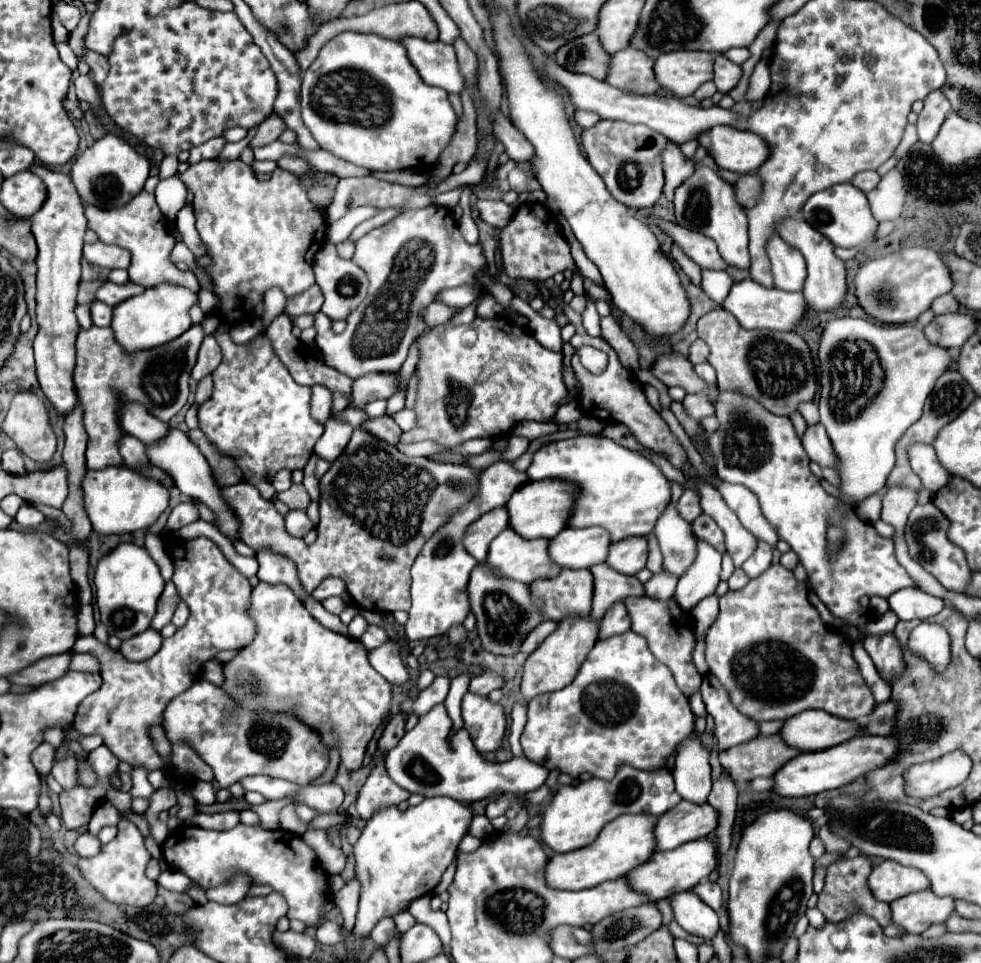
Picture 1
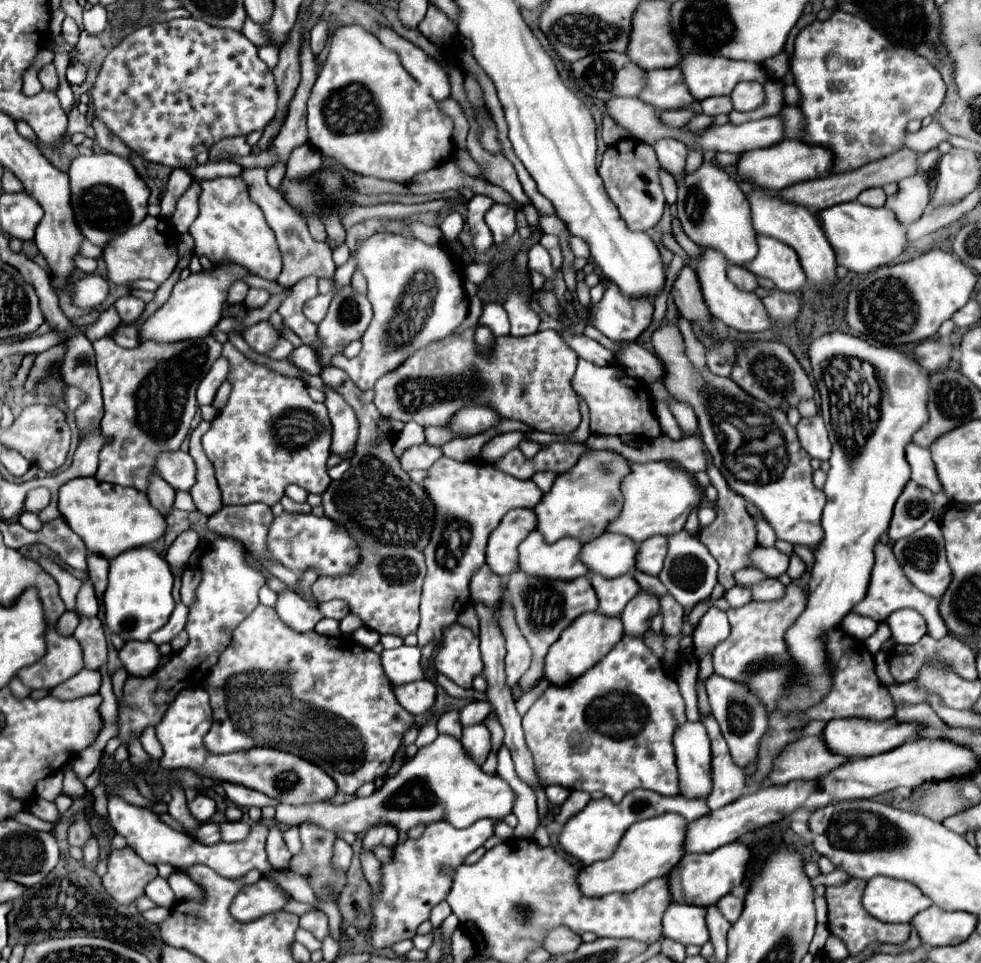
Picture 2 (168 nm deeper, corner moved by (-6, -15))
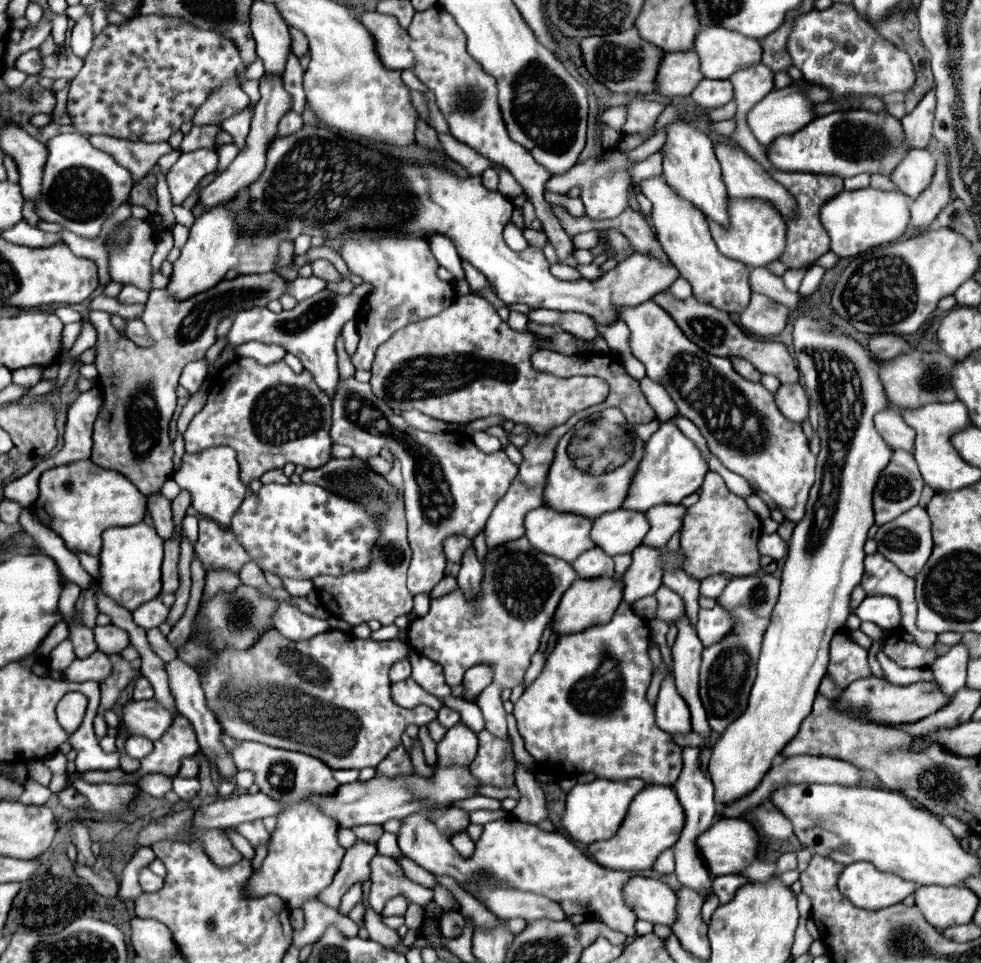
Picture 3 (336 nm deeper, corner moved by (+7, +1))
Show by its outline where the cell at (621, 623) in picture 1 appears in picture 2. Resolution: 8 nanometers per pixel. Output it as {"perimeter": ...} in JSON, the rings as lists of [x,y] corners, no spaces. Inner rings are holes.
{"perimeter":[[[640,590],[640,596],[636,596],[636,600],[630,600],[628,608],[624,608],[624,612],[620,614],[624,634],[634,636],[634,638],[642,636],[650,628],[650,618],[658,610],[660,610],[658,598]]]}

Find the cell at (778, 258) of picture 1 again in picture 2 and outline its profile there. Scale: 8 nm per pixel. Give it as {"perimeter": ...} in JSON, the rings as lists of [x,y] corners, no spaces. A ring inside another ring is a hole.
{"perimeter":[[[758,236],[758,256],[756,260],[748,262],[746,268],[762,278],[772,280],[774,286],[784,292],[800,294],[806,286],[806,276],[796,252],[770,236]]]}

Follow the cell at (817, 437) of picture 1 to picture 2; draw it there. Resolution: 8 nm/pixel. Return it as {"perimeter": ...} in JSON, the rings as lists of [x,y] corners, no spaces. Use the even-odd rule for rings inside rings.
{"perimeter":[[[814,416],[812,420],[800,420],[798,426],[798,440],[802,444],[802,448],[810,454],[810,458],[816,458],[820,462],[830,460],[830,440],[828,440],[828,432],[824,428],[824,420],[820,420],[820,416]]]}

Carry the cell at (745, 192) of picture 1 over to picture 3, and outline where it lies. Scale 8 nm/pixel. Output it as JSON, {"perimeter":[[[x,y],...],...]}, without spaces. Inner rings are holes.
{"perimeter":[[[935,88],[929,90],[911,114],[903,118],[903,130],[911,148],[927,148],[933,138],[933,116],[935,116]]]}

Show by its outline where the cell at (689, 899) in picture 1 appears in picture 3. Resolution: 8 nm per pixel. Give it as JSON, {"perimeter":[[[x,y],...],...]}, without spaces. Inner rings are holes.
{"perimeter":[[[631,876],[623,884],[623,898],[641,920],[665,926],[675,922],[675,892],[661,880]]]}

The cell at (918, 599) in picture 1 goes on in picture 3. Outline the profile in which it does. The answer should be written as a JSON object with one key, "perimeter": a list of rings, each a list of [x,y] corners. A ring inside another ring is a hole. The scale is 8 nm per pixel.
{"perimeter":[[[867,596],[855,610],[859,620],[873,622],[883,630],[895,630],[901,620],[899,602],[891,596]]]}

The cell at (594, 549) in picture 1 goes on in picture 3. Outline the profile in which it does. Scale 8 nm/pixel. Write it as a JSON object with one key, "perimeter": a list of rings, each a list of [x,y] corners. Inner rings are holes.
{"perimeter":[[[619,508],[599,516],[593,522],[591,538],[609,556],[633,552],[649,532],[649,520],[645,512]]]}

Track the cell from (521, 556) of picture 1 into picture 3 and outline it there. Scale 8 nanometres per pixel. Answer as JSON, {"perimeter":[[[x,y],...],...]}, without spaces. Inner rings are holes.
{"perimeter":[[[543,506],[543,508],[537,508],[533,512],[527,514],[525,518],[525,528],[527,528],[527,540],[531,540],[531,544],[535,548],[539,548],[541,552],[547,552],[551,556],[557,556],[569,564],[575,562],[575,558],[579,554],[583,554],[585,550],[593,548],[593,540],[591,540],[591,526],[593,526],[593,520],[591,518],[585,518],[585,516],[579,516],[579,514],[565,514],[565,512],[557,512],[549,506]]]}

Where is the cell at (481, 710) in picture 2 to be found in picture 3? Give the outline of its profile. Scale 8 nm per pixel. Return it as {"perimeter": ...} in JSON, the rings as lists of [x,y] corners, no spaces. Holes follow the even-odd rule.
{"perimeter":[[[443,706],[441,710],[439,710],[439,716],[437,716],[437,720],[443,724],[443,728],[451,728],[451,726],[455,726],[457,722],[459,722],[459,714],[457,712],[453,712],[451,708],[447,708],[447,706]]]}

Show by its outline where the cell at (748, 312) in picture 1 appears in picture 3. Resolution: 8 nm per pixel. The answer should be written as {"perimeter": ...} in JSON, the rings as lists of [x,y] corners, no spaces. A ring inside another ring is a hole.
{"perimeter":[[[663,176],[641,180],[639,186],[641,186],[641,192],[653,204],[651,222],[655,228],[655,236],[663,246],[663,252],[667,254],[667,258],[679,268],[681,276],[691,280],[693,294],[699,300],[709,302],[719,310],[727,310],[729,314],[743,312],[751,296],[749,268],[743,268],[739,260],[731,260],[717,250],[709,234],[705,214],[697,210],[689,200],[683,200],[675,190],[671,190],[671,186],[663,180]]]}

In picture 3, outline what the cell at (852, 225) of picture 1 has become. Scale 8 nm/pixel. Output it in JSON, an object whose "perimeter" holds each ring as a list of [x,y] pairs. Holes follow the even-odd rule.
{"perimeter":[[[873,188],[841,192],[821,208],[821,222],[831,236],[831,250],[841,258],[855,258],[869,248],[895,242],[909,224],[909,202],[901,192],[881,192]]]}

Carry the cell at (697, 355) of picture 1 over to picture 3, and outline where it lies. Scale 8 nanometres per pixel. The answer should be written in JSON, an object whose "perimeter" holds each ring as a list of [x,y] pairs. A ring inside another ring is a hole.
{"perimeter":[[[661,292],[653,296],[653,302],[657,302],[663,310],[669,312],[669,316],[677,322],[677,326],[683,330],[683,334],[697,344],[699,348],[703,348],[705,352],[713,354],[713,356],[739,356],[749,360],[759,372],[763,374],[775,374],[783,384],[793,384],[799,380],[799,372],[795,368],[793,358],[789,356],[787,348],[779,342],[761,342],[755,340],[753,336],[747,336],[731,318],[727,312],[713,308],[707,302],[697,300],[695,296],[687,298],[687,300],[679,300],[675,296],[671,296],[669,292]]]}

